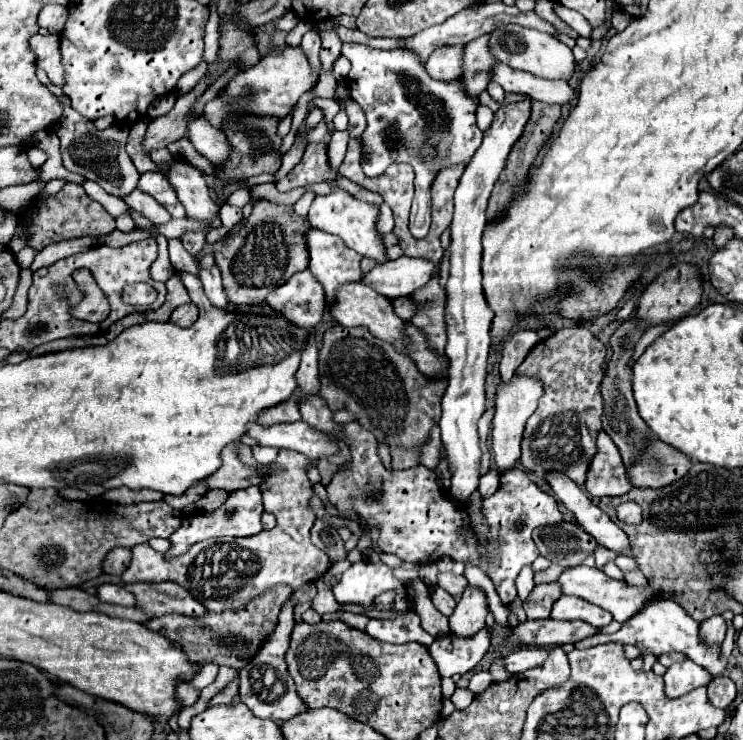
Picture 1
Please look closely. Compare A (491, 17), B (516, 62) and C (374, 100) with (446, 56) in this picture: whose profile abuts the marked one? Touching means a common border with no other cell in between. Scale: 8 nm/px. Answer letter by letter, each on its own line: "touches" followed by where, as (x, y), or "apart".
A: touches (442, 46)
B: apart
C: touches (436, 78)

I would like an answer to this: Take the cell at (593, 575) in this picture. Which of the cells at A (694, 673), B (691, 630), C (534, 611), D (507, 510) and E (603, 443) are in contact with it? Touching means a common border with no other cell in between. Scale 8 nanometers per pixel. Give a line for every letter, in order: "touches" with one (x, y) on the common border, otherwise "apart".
A: apart
B: touches (641, 609)
C: touches (559, 586)
D: apart
E: apart

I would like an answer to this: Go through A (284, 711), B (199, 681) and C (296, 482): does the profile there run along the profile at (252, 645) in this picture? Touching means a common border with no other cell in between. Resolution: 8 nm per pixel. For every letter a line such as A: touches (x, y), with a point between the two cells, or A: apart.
A: touches (265, 637)
B: touches (208, 663)
C: touches (251, 599)

